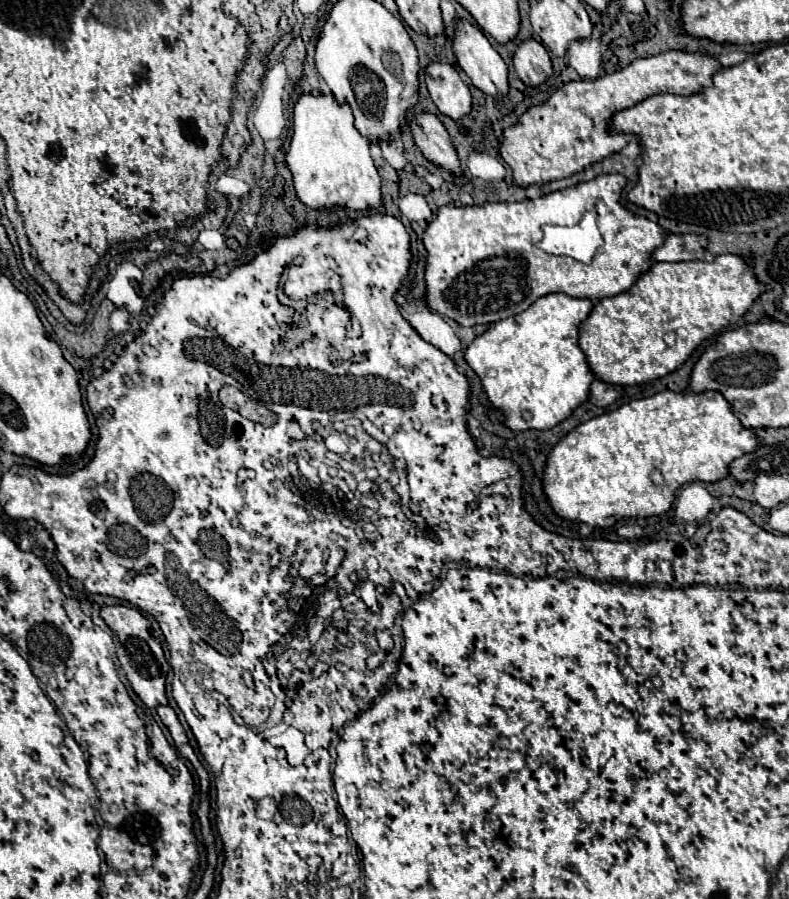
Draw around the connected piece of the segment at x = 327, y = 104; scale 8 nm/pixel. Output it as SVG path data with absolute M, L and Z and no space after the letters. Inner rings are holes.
M303 93L297 103L295 103L295 109L293 109L293 137L291 137L291 145L289 145L289 151L287 151L287 165L293 173L293 183L295 183L295 191L297 191L297 197L309 205L309 207L315 207L315 209L325 209L325 207L349 207L349 209L369 209L369 207L377 207L381 203L381 179L379 179L379 173L375 169L375 163L371 159L371 153L369 153L369 141L359 135L359 131L355 129L355 117L353 117L353 111L351 107L347 107L347 103L339 103L335 99L335 95L331 93L321 93L321 95L313 95L313 93Z

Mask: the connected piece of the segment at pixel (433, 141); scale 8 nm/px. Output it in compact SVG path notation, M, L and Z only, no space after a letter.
M423 111L415 115L415 121L409 125L411 135L415 139L415 145L421 149L421 153L433 161L435 165L459 175L459 159L451 145L449 133L443 127L443 123L437 119L435 113Z

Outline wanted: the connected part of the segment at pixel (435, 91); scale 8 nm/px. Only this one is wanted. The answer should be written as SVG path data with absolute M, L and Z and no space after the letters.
M431 63L425 69L425 83L437 109L451 117L461 119L471 111L471 93L457 69L449 63Z

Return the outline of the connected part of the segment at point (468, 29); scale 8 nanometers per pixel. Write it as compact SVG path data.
M467 19L455 21L455 35L453 35L453 53L457 57L459 67L467 73L471 83L481 89L487 95L507 95L507 65L501 59L501 55L493 49L489 39L483 35L483 31L475 25L471 25Z

